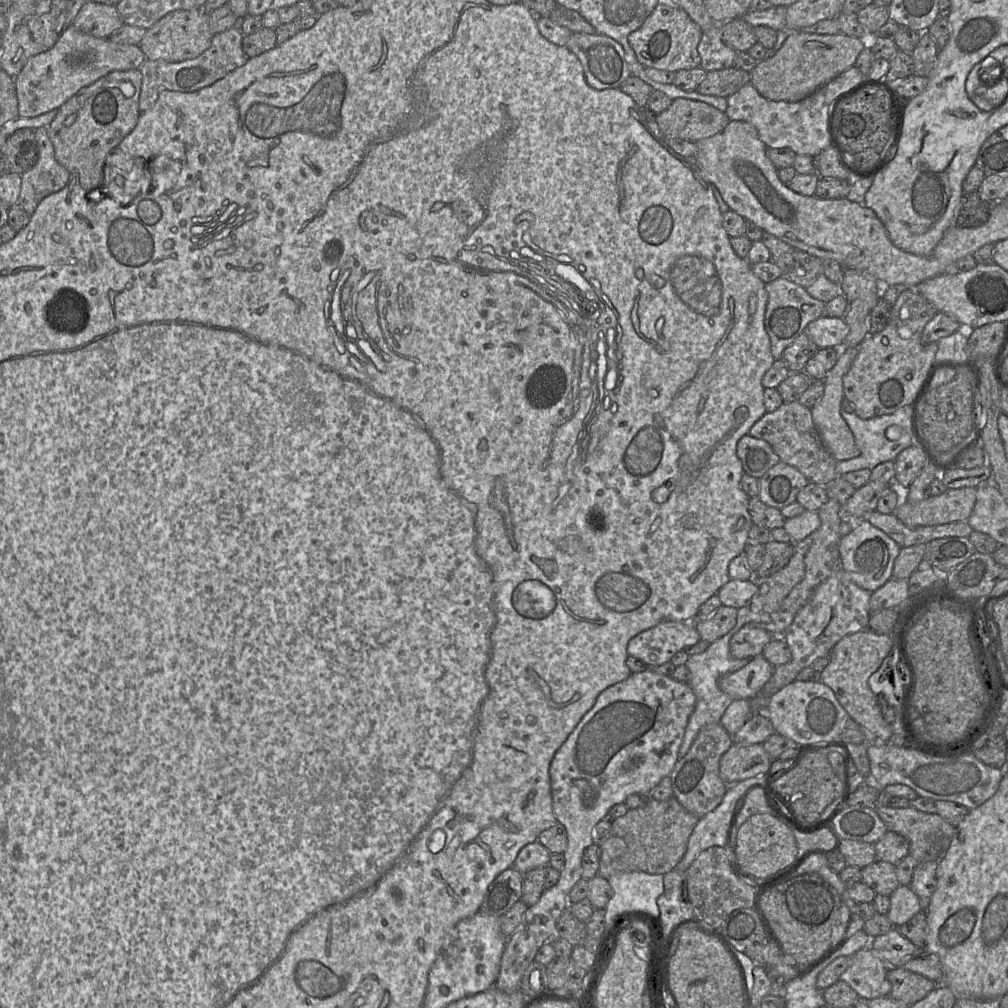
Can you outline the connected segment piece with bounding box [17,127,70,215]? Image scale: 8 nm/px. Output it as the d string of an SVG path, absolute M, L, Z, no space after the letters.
M48 127L35 129L38 158L33 167L21 175L21 189L17 203L29 214L33 214L40 201L64 188L69 171L55 158L54 146L48 135Z

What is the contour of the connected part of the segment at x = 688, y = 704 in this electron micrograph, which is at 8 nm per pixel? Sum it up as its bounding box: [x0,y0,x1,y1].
[495,670,696,993]

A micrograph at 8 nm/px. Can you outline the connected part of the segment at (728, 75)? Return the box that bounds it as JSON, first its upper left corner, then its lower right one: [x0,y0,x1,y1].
[696,67,750,98]

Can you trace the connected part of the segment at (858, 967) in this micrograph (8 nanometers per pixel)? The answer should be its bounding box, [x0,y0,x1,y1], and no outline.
[840,947,892,999]

